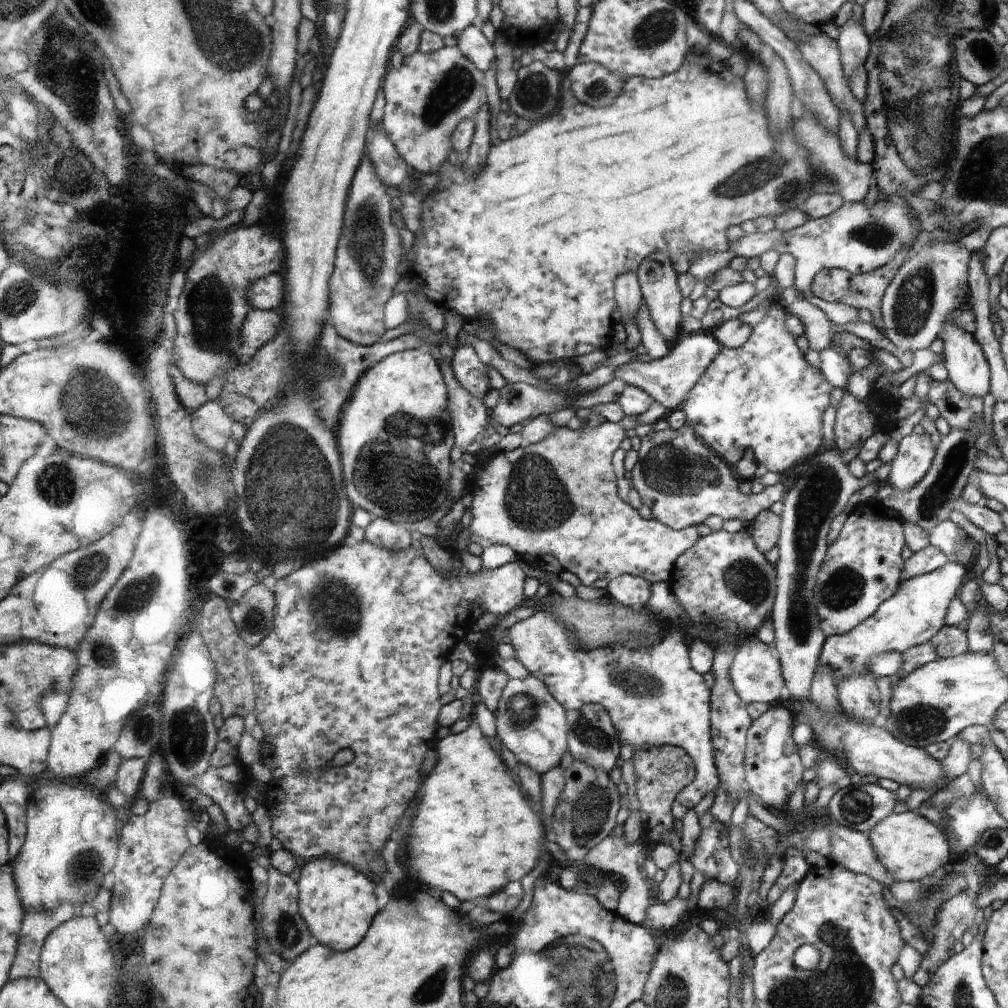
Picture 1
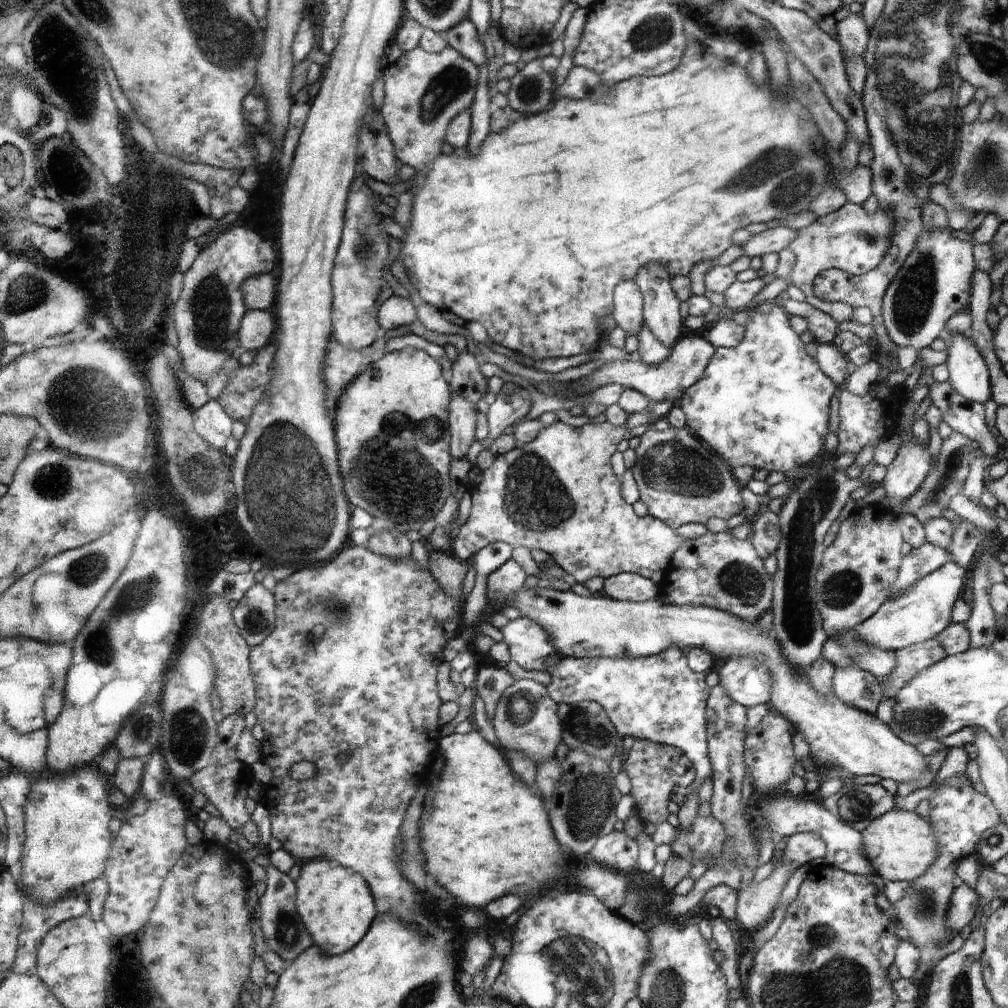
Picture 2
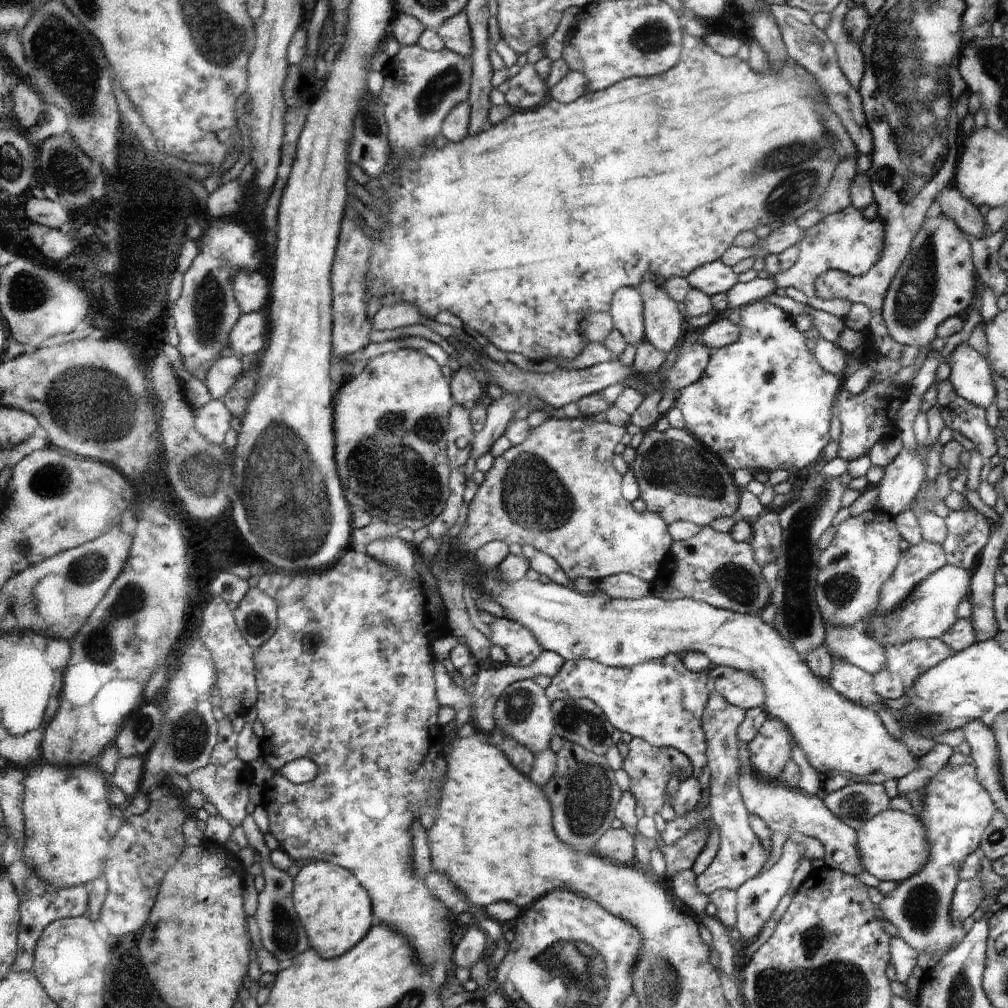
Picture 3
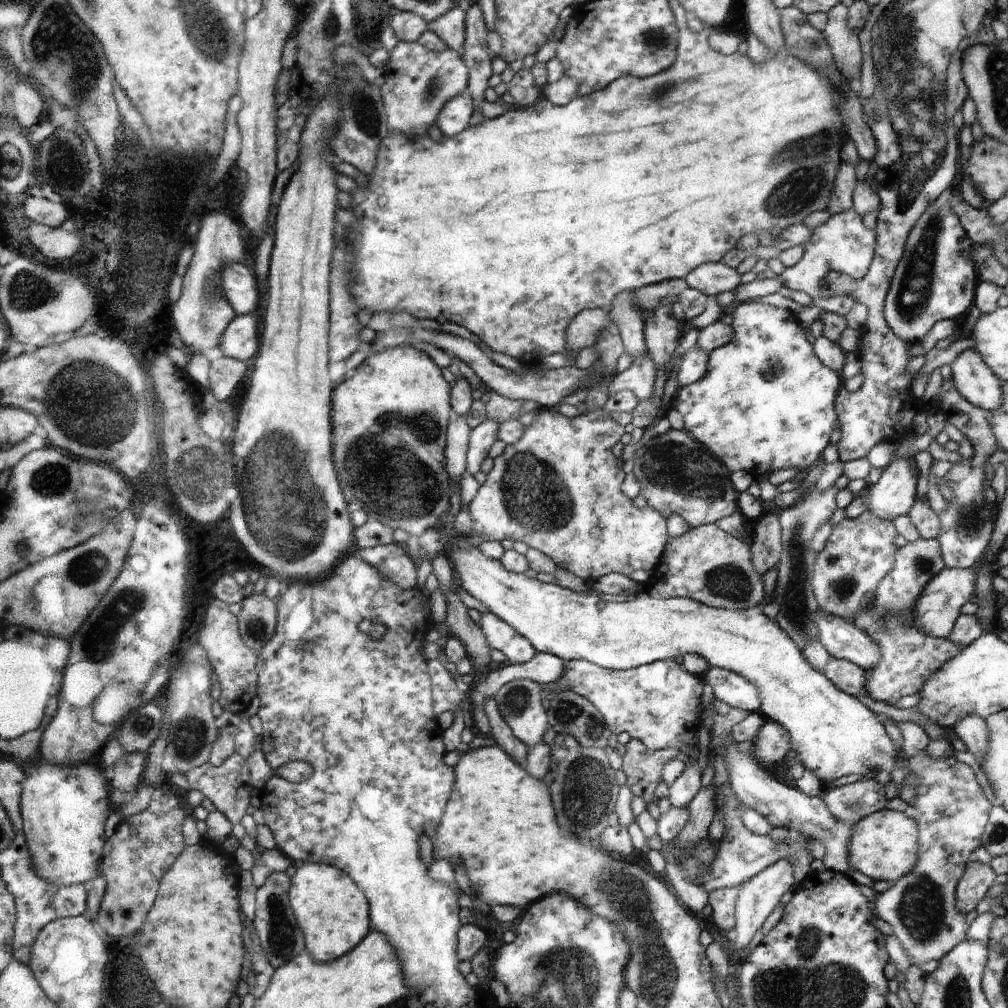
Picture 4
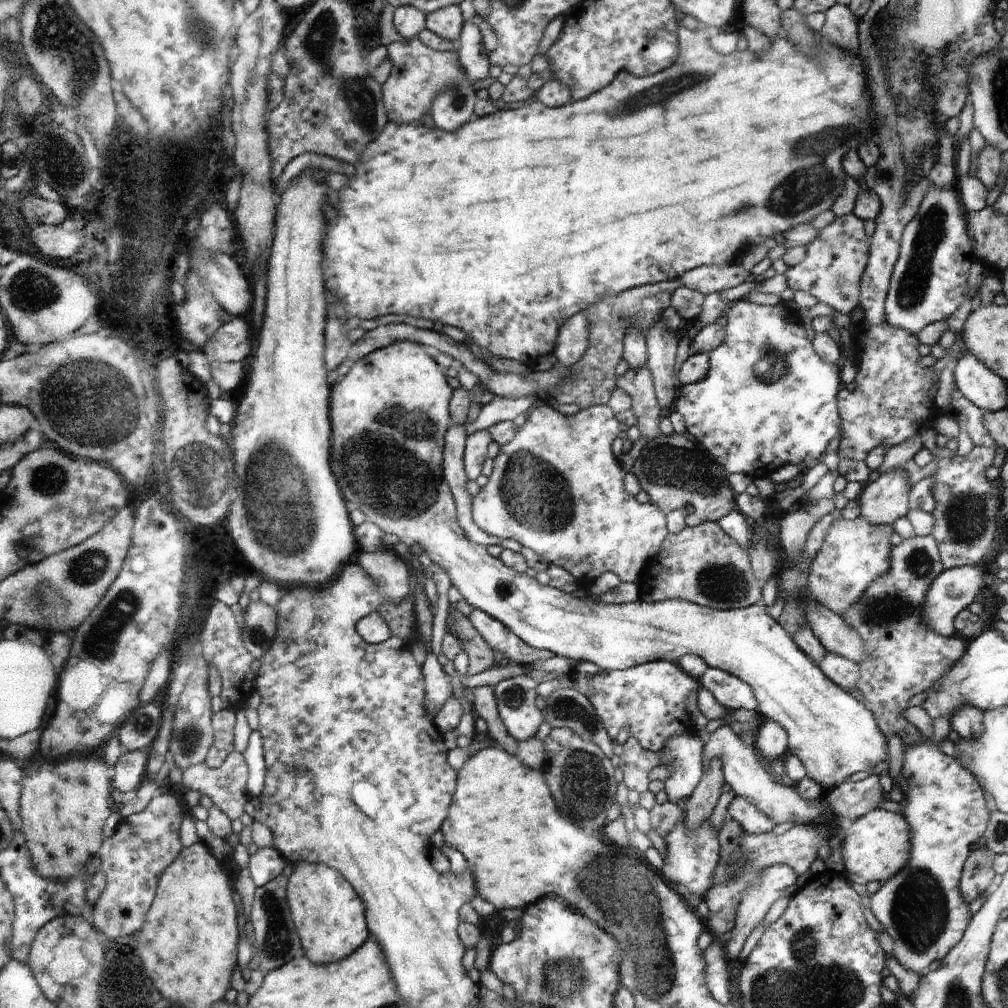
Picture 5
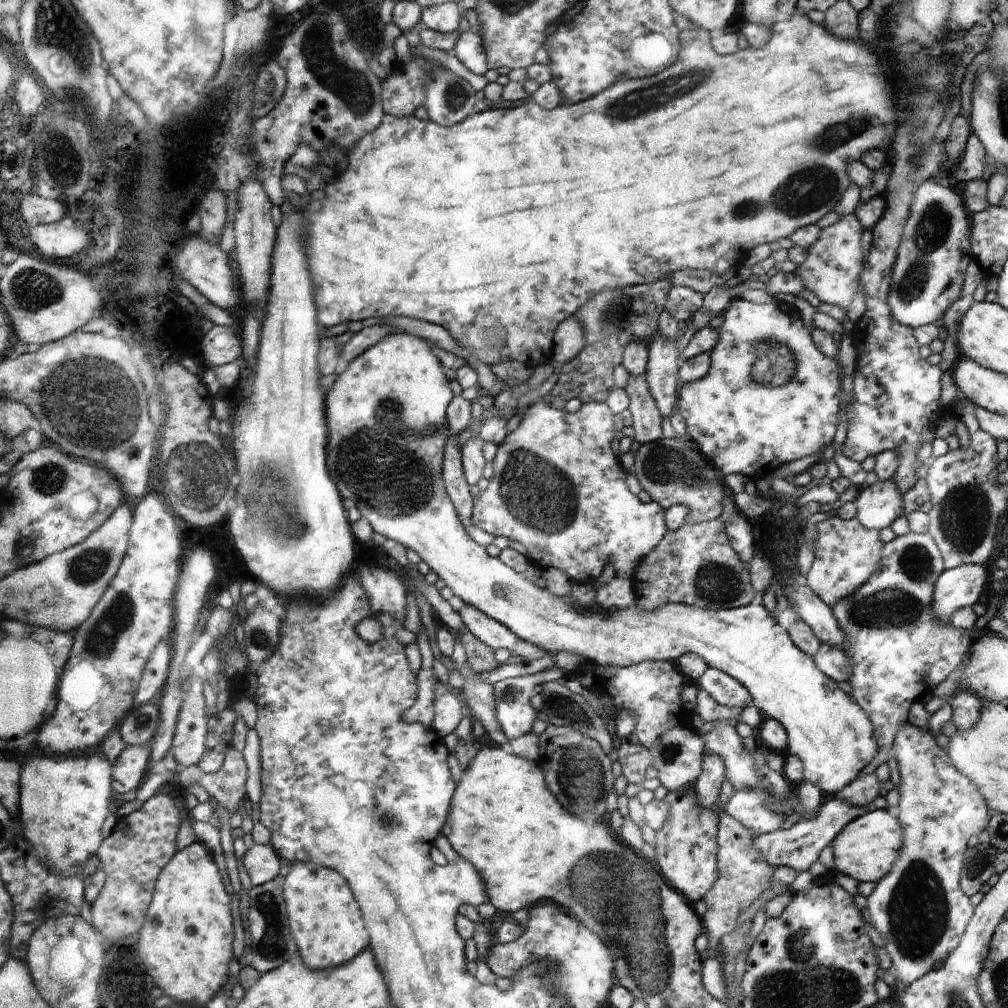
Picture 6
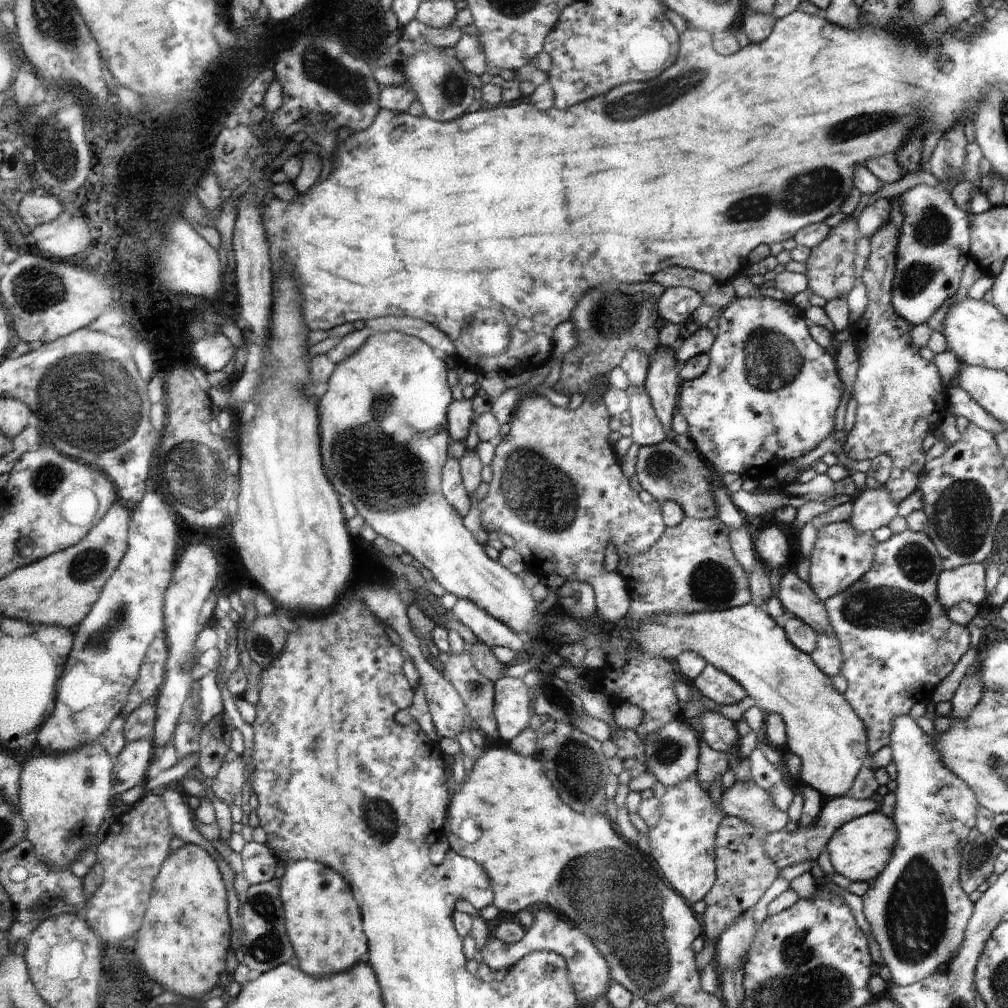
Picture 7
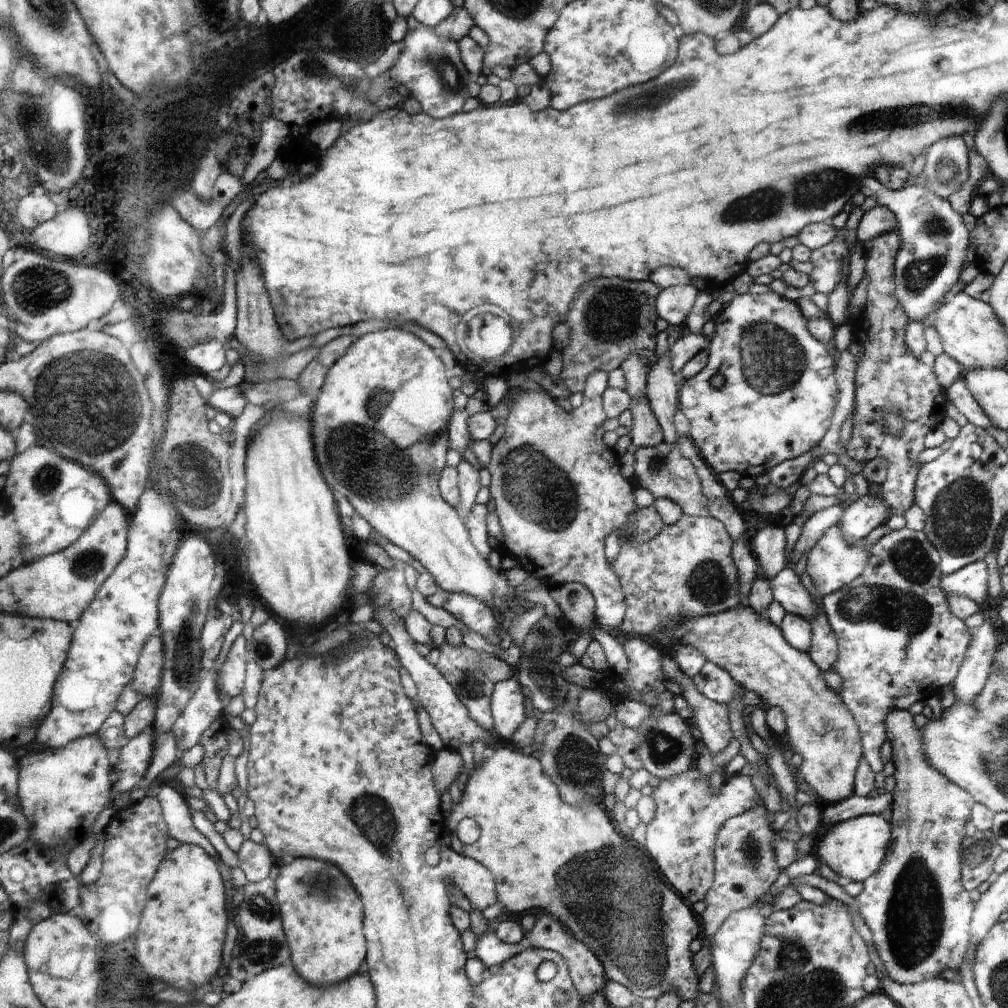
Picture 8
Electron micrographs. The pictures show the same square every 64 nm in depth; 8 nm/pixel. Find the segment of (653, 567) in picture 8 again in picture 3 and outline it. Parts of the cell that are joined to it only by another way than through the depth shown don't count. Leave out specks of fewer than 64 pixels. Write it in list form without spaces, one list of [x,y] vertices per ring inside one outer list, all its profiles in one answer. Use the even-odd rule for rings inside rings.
[[[709,526],[702,527],[688,540],[675,541],[660,574],[651,584],[654,597],[664,600],[691,598],[742,614],[760,613],[771,600],[771,587],[762,576],[750,541],[736,541],[730,533],[716,532]]]

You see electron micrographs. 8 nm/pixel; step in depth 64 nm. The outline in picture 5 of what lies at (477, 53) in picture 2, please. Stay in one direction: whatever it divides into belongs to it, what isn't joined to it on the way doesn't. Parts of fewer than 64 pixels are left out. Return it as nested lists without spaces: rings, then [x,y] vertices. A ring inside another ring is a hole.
[[[458,5],[447,6],[438,12],[432,12],[426,16],[425,20],[426,28],[430,32],[434,32],[458,46],[460,35],[463,34],[463,27],[466,25]]]

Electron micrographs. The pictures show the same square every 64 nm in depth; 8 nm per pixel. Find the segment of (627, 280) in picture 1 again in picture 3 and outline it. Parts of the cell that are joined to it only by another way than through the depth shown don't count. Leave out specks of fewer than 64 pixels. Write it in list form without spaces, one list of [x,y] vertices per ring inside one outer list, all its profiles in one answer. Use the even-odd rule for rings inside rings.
[[[626,286],[616,291],[609,313],[615,328],[623,334],[627,344],[636,347],[644,340],[643,298],[638,288]]]

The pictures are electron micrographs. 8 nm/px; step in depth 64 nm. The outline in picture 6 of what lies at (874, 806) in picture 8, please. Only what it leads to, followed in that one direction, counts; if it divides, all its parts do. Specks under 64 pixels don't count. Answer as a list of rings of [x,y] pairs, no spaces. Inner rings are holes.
[[[833,796],[826,797],[812,819],[799,820],[793,824],[792,828],[787,830],[778,829],[769,833],[759,834],[753,840],[753,848],[758,850],[762,860],[768,862],[772,868],[788,866],[801,873],[808,870],[818,860],[820,852],[840,834],[844,826],[857,816],[872,809],[873,807],[866,807],[860,810],[858,806],[852,806],[852,804],[842,802],[842,800],[836,800]]]

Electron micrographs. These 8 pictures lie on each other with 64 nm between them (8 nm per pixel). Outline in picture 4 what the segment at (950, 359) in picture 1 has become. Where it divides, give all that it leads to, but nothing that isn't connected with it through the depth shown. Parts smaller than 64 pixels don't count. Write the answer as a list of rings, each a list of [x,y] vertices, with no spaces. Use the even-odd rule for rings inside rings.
[[[965,349],[951,364],[952,382],[960,396],[973,404],[987,411],[998,411],[1003,404],[1003,383],[997,377],[994,370],[983,360],[980,353],[975,349]]]

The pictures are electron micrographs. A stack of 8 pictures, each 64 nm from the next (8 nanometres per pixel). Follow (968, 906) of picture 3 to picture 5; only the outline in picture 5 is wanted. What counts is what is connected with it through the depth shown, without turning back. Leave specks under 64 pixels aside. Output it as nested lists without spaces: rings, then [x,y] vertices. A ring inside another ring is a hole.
[[[986,846],[970,851],[959,880],[960,894],[964,902],[970,902],[982,896],[982,892],[990,886],[995,875],[992,868],[994,858],[995,854],[990,852]]]

